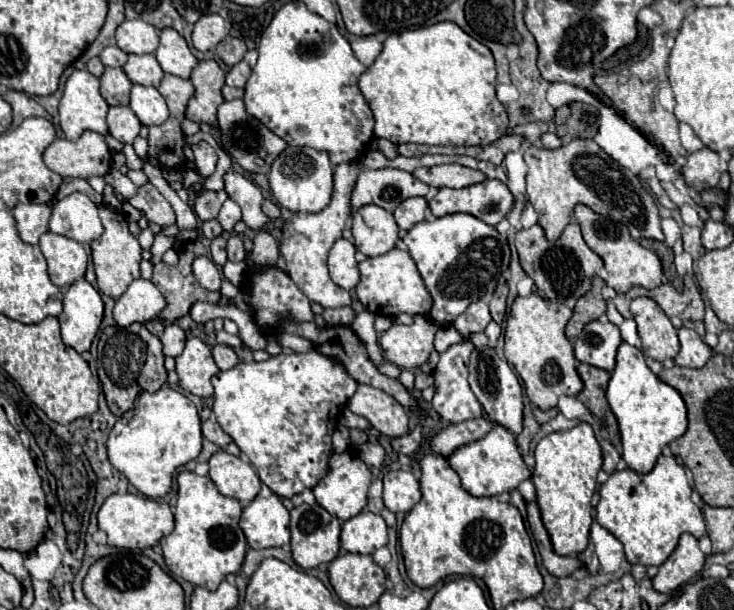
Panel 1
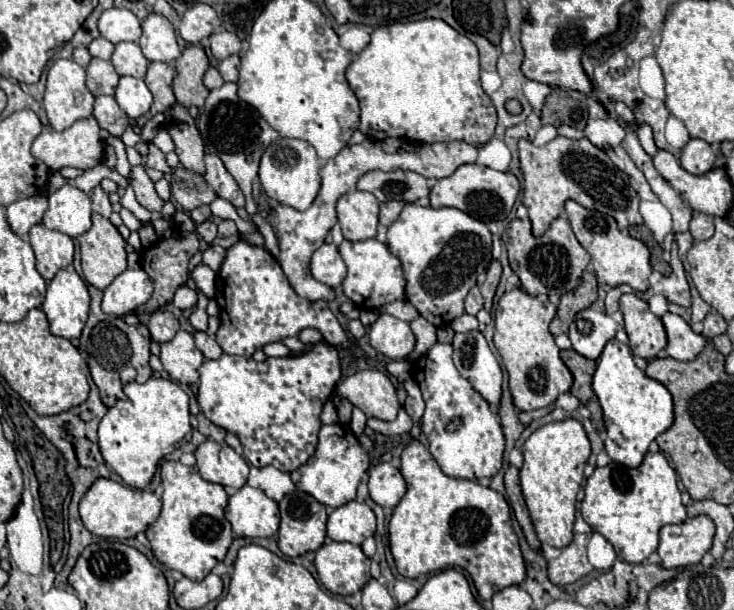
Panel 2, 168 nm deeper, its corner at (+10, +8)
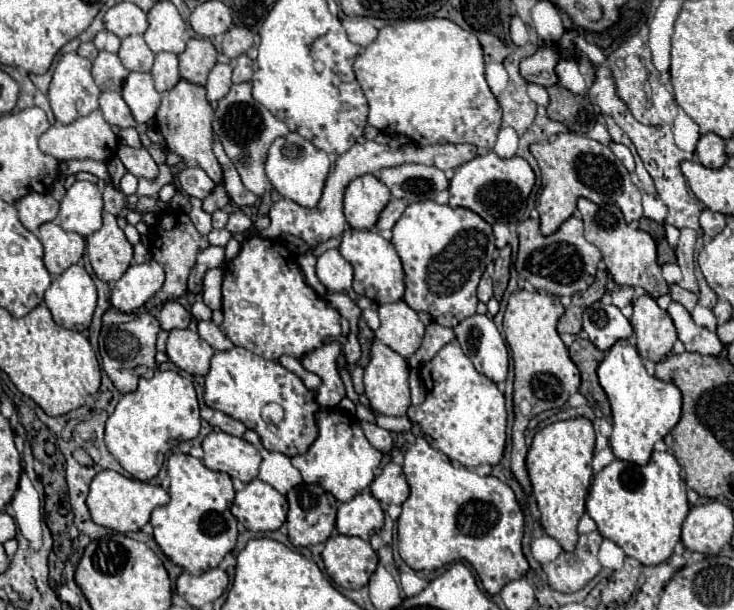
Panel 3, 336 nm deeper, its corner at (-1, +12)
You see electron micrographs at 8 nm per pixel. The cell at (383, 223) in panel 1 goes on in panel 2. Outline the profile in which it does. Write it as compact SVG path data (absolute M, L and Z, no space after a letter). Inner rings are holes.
M354 190L340 196L336 204L338 224L346 240L366 240L376 236L378 228L378 200L370 192Z

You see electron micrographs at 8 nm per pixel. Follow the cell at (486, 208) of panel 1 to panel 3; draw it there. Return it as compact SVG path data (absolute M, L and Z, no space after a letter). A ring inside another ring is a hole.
M487 152L485 156L477 156L455 170L455 176L449 184L449 206L453 208L469 208L489 224L509 224L519 222L527 208L527 198L533 190L535 174L527 160L513 156L513 158L499 158L495 152Z

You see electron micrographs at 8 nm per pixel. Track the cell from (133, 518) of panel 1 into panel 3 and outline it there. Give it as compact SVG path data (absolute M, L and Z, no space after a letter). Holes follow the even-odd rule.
M113 470L99 472L93 478L91 490L87 496L87 508L89 508L95 524L111 528L111 530L121 532L121 534L139 532L149 522L151 512L159 506L165 506L167 502L169 502L169 494L161 486L133 480L133 478L127 478L119 472L113 472Z

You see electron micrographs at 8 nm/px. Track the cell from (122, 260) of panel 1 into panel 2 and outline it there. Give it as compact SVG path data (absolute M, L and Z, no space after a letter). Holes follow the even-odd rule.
M92 214L92 228L76 240L80 242L82 274L88 284L104 290L126 270L126 242L108 218Z

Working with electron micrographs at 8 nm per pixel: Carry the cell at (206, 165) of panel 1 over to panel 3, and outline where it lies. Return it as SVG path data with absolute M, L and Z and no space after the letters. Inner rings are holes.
M181 80L175 88L163 92L163 102L155 116L157 130L161 130L167 140L167 150L177 152L187 166L203 168L207 172L207 176L215 184L219 184L223 180L223 172L213 154L213 148L211 148L211 144L213 144L211 120L213 120L213 110L205 98L205 88L195 86L187 80Z

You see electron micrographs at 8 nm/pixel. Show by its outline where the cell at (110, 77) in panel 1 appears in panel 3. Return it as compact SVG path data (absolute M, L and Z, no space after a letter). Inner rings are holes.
M99 52L99 56L93 62L93 80L101 90L121 92L123 80L127 78L127 74L129 70L121 64L117 54Z

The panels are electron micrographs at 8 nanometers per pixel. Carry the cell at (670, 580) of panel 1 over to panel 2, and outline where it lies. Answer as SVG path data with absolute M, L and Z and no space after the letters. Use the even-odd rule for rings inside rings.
M700 514L684 520L682 524L664 526L660 530L658 554L664 568L692 566L702 560L702 556L712 548L716 526L710 516Z

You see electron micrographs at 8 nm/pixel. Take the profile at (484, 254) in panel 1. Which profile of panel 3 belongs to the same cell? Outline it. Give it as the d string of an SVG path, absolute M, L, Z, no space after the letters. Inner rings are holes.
M433 200L425 202L415 202L409 204L403 216L397 220L393 226L393 238L391 238L405 270L405 296L403 300L413 308L413 310L423 310L431 314L431 318L447 328L455 328L459 320L465 320L467 316L475 314L477 308L477 284L487 268L487 264L493 262L495 258L495 236L491 224L487 224L481 216L475 216L475 212L467 208L451 208L451 206L441 206Z

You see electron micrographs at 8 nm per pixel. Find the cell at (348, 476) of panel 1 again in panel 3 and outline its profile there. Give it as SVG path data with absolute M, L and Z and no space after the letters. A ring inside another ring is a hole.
M337 408L319 410L317 426L319 438L313 442L309 452L291 458L291 462L301 472L303 482L319 484L325 492L331 492L339 502L347 502L373 482L375 470L381 464L383 454L369 444L359 426L359 420L345 412L339 412Z

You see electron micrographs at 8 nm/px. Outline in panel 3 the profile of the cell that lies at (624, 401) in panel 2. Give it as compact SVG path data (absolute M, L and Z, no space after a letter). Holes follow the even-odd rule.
M619 340L611 346L597 368L597 376L613 410L613 434L609 438L609 444L615 458L645 466L653 454L653 444L657 440L663 440L663 436L681 418L679 388L671 382L649 376L637 348L629 344L629 340Z

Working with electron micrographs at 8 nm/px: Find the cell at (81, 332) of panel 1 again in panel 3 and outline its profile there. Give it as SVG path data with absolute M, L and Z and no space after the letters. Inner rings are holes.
M73 264L51 282L45 292L45 304L59 326L85 332L97 304L95 282L81 264Z

